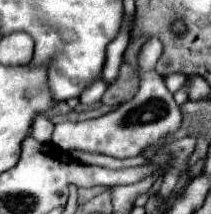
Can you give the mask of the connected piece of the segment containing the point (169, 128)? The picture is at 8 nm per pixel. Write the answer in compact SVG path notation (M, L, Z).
M150 38L144 42L138 54L138 76L140 85L138 94L126 102L114 108L112 112L82 120L82 122L60 122L54 128L52 142L62 150L84 150L84 152L98 152L112 158L130 158L138 156L144 148L160 144L168 134L176 132L182 124L182 112L180 106L174 102L172 94L166 90L162 76L154 72L154 66L158 62L163 51L163 45L158 38Z

